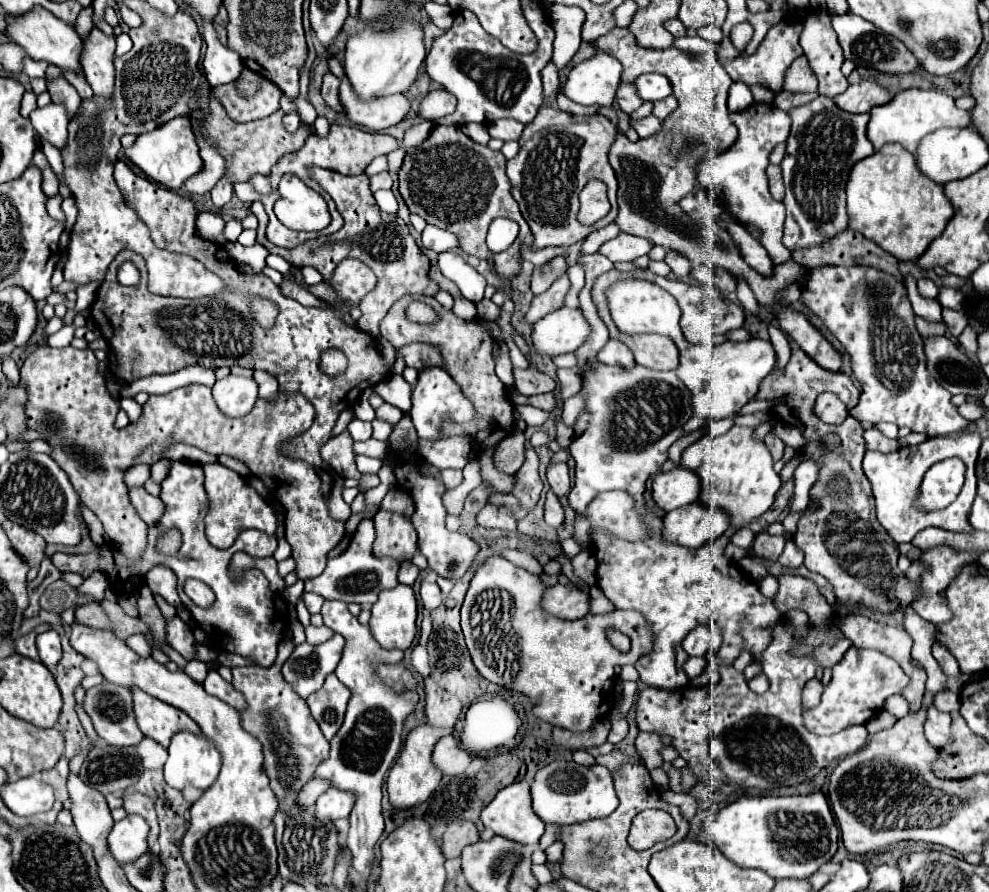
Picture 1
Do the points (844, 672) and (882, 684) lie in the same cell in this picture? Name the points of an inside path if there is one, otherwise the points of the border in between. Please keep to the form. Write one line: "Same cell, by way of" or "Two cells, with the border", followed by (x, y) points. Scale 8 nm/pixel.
Same cell, by way of (864, 676)

